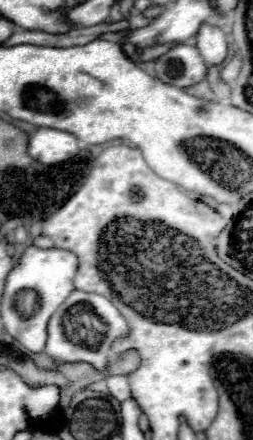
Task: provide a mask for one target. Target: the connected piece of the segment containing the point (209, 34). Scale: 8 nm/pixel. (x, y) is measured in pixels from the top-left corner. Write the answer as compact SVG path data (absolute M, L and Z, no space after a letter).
M205 23L197 33L197 49L209 67L217 67L227 57L227 37L219 27Z

